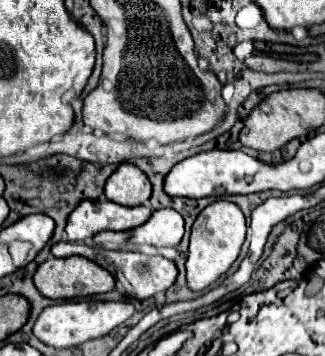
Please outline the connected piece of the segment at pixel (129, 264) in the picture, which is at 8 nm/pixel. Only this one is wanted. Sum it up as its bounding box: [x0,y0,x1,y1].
[52,242,176,300]

